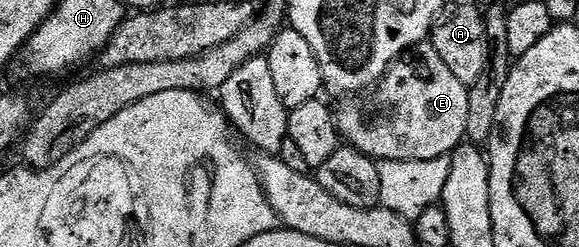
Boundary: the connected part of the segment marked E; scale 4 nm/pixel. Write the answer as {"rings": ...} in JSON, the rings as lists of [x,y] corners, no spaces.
{"rings":[[[429,43],[413,45],[406,50],[385,73],[382,80],[373,86],[371,101],[361,101],[361,96],[354,95],[342,106],[337,106],[336,120],[338,132],[346,137],[353,148],[367,153],[378,161],[400,159],[406,161],[423,161],[450,155],[464,141],[468,127],[469,88],[452,71],[448,71],[448,63],[440,59],[440,51]]]}

